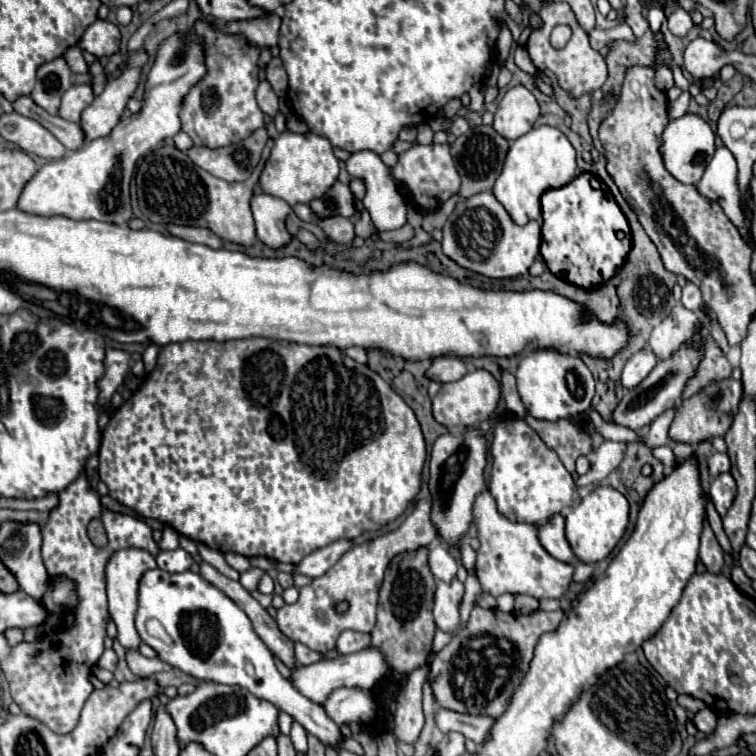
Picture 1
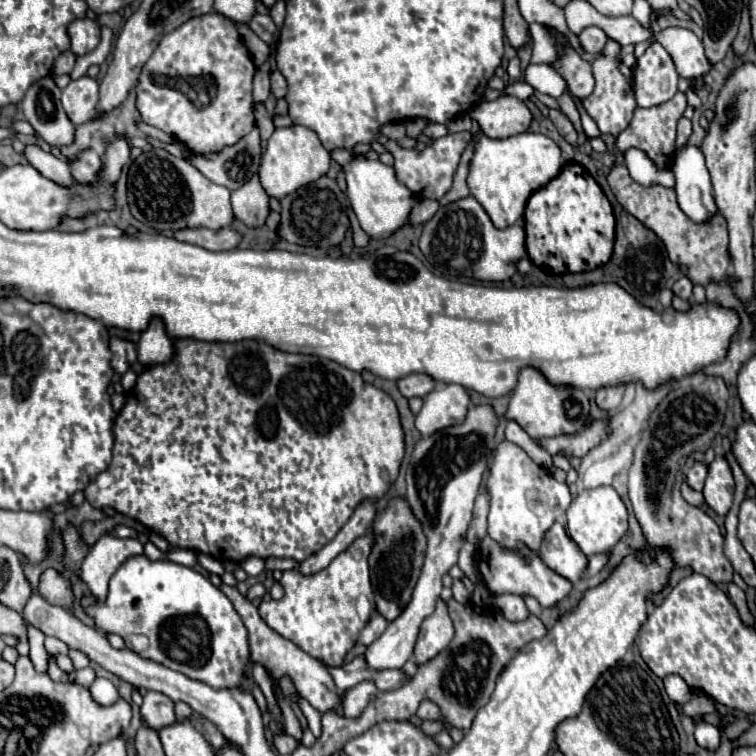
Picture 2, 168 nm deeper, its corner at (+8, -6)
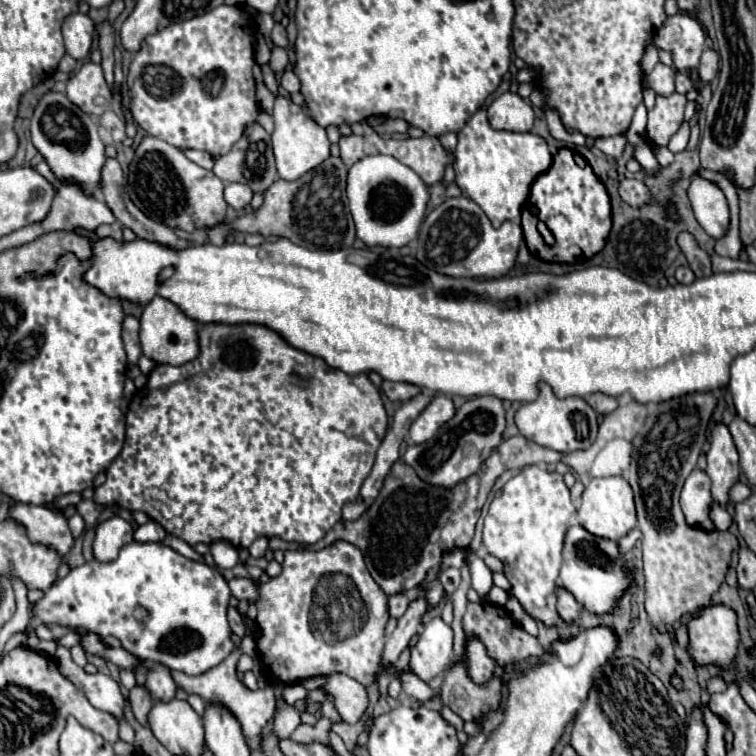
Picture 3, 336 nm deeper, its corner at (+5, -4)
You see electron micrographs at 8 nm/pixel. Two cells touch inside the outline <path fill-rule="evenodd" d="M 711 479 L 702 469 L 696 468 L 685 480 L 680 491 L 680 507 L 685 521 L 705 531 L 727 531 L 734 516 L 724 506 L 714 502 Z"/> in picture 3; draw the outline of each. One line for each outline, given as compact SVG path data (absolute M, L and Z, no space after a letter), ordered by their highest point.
M696 468L685 480L680 491L680 507L688 525L705 531L716 530L710 517L714 502L711 487L711 479L702 469Z
M713 502L711 505L710 517L714 522L716 530L727 531L733 523L734 516L728 513L724 506L719 505L717 502Z

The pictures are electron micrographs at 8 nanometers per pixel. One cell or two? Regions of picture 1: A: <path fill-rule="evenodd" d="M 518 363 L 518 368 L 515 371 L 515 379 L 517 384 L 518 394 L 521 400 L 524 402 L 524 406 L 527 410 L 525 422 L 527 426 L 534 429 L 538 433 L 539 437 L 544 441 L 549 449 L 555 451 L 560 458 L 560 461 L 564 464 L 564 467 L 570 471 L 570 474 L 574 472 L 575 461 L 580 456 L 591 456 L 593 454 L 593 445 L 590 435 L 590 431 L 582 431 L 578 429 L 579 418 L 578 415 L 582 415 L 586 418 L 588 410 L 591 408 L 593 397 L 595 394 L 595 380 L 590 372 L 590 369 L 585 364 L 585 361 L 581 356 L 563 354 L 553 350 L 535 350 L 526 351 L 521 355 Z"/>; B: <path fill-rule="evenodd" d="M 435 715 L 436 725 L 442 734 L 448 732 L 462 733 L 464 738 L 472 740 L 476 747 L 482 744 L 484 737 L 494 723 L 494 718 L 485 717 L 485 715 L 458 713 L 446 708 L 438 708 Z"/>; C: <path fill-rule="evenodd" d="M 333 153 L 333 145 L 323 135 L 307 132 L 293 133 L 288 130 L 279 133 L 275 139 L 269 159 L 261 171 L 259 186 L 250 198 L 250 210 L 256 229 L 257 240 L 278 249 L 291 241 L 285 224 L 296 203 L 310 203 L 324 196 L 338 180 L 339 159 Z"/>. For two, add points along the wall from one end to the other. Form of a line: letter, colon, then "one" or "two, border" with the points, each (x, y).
A: two, border (527, 414), (539, 420), (552, 421), (560, 418), (573, 418), (575, 420)
B: one
C: two, border (258, 189), (273, 196), (283, 198), (291, 206)

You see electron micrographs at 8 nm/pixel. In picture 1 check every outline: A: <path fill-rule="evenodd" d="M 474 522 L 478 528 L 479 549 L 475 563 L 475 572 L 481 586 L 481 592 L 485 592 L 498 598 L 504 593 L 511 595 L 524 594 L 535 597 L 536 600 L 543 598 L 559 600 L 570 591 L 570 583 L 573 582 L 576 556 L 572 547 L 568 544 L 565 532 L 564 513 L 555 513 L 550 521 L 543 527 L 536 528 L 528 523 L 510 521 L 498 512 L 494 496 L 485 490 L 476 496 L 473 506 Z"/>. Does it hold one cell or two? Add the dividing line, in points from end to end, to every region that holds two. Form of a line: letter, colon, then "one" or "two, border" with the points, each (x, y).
A: two, border (537, 528), (539, 542), (553, 556), (564, 562), (574, 564)

